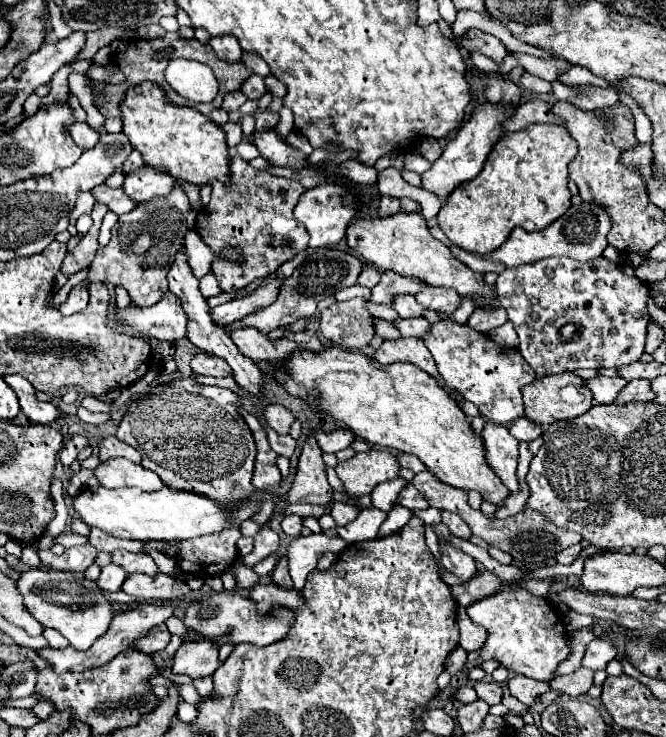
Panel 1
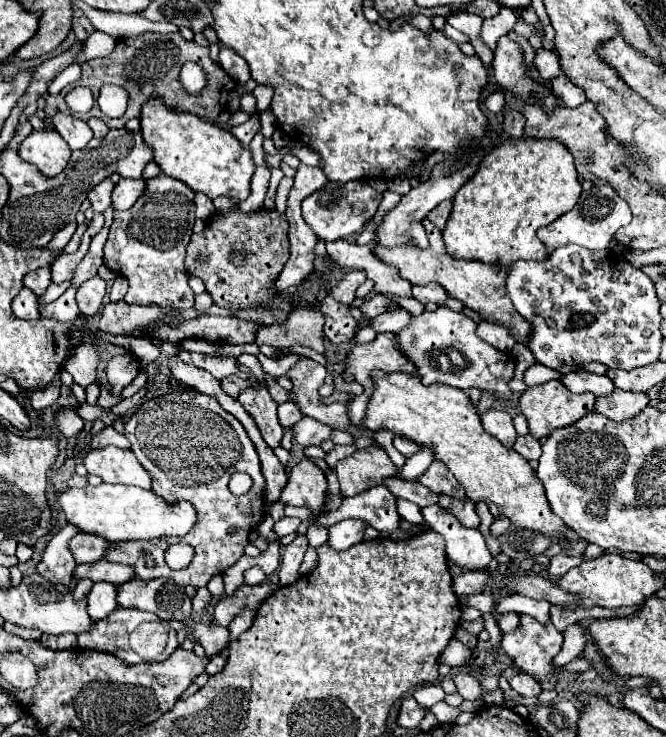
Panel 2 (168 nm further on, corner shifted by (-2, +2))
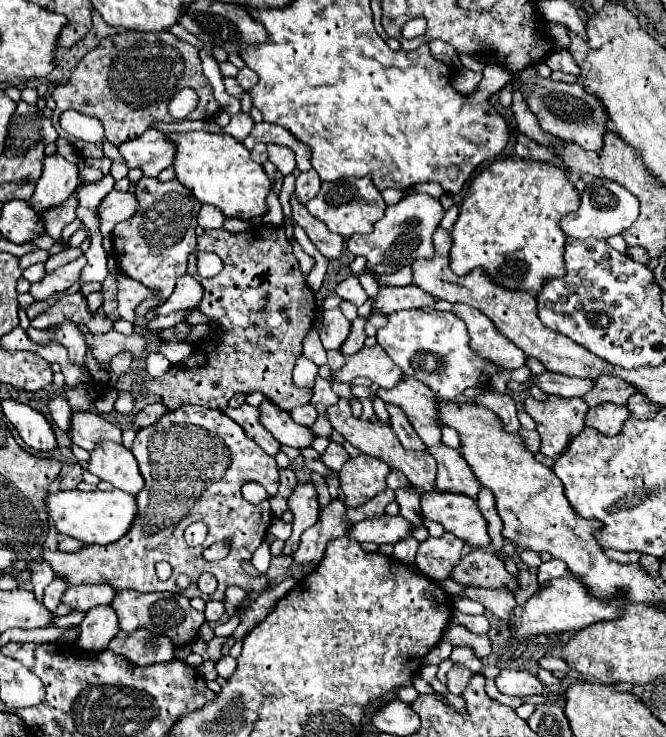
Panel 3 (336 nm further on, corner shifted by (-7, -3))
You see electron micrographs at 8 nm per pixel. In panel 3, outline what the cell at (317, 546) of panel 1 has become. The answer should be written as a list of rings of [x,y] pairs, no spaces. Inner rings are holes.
[[[380,516],[380,518],[366,518],[362,522],[352,524],[348,530],[348,538],[356,542],[374,542],[374,544],[396,544],[398,540],[410,536],[410,524],[402,516]]]

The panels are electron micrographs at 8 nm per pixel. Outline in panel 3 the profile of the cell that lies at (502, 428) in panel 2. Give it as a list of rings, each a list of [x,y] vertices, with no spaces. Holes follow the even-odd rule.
[[[486,390],[484,394],[468,400],[471,403],[482,404],[488,410],[492,410],[500,418],[502,428],[506,432],[518,432],[520,430],[520,422],[516,418],[516,406],[508,394],[496,394],[494,390]]]

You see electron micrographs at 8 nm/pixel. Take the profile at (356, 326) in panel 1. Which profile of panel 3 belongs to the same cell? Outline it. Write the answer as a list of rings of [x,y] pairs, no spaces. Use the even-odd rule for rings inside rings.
[[[324,310],[324,328],[320,332],[320,340],[324,344],[326,350],[338,350],[344,340],[348,338],[348,330],[350,330],[352,322],[338,310]]]

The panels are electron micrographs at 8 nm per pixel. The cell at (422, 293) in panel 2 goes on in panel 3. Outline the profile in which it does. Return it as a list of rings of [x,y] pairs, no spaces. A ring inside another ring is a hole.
[[[408,284],[402,288],[380,288],[374,308],[378,308],[382,314],[392,314],[396,310],[404,308],[424,308],[424,306],[434,306],[436,300],[420,290],[416,284]]]

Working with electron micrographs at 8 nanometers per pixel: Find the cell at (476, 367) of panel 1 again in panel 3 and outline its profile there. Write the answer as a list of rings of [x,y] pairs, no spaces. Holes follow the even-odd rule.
[[[398,310],[388,316],[388,326],[378,330],[378,344],[402,368],[404,374],[424,382],[440,400],[456,400],[470,386],[476,386],[482,376],[492,378],[502,372],[494,362],[484,360],[472,350],[468,330],[460,318],[452,312],[420,312]]]

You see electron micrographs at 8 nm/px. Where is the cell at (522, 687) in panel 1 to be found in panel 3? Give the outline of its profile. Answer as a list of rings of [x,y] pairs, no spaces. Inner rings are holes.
[[[502,670],[500,676],[496,678],[496,686],[502,694],[508,696],[534,696],[542,694],[542,684],[536,676],[532,676],[526,670]]]

